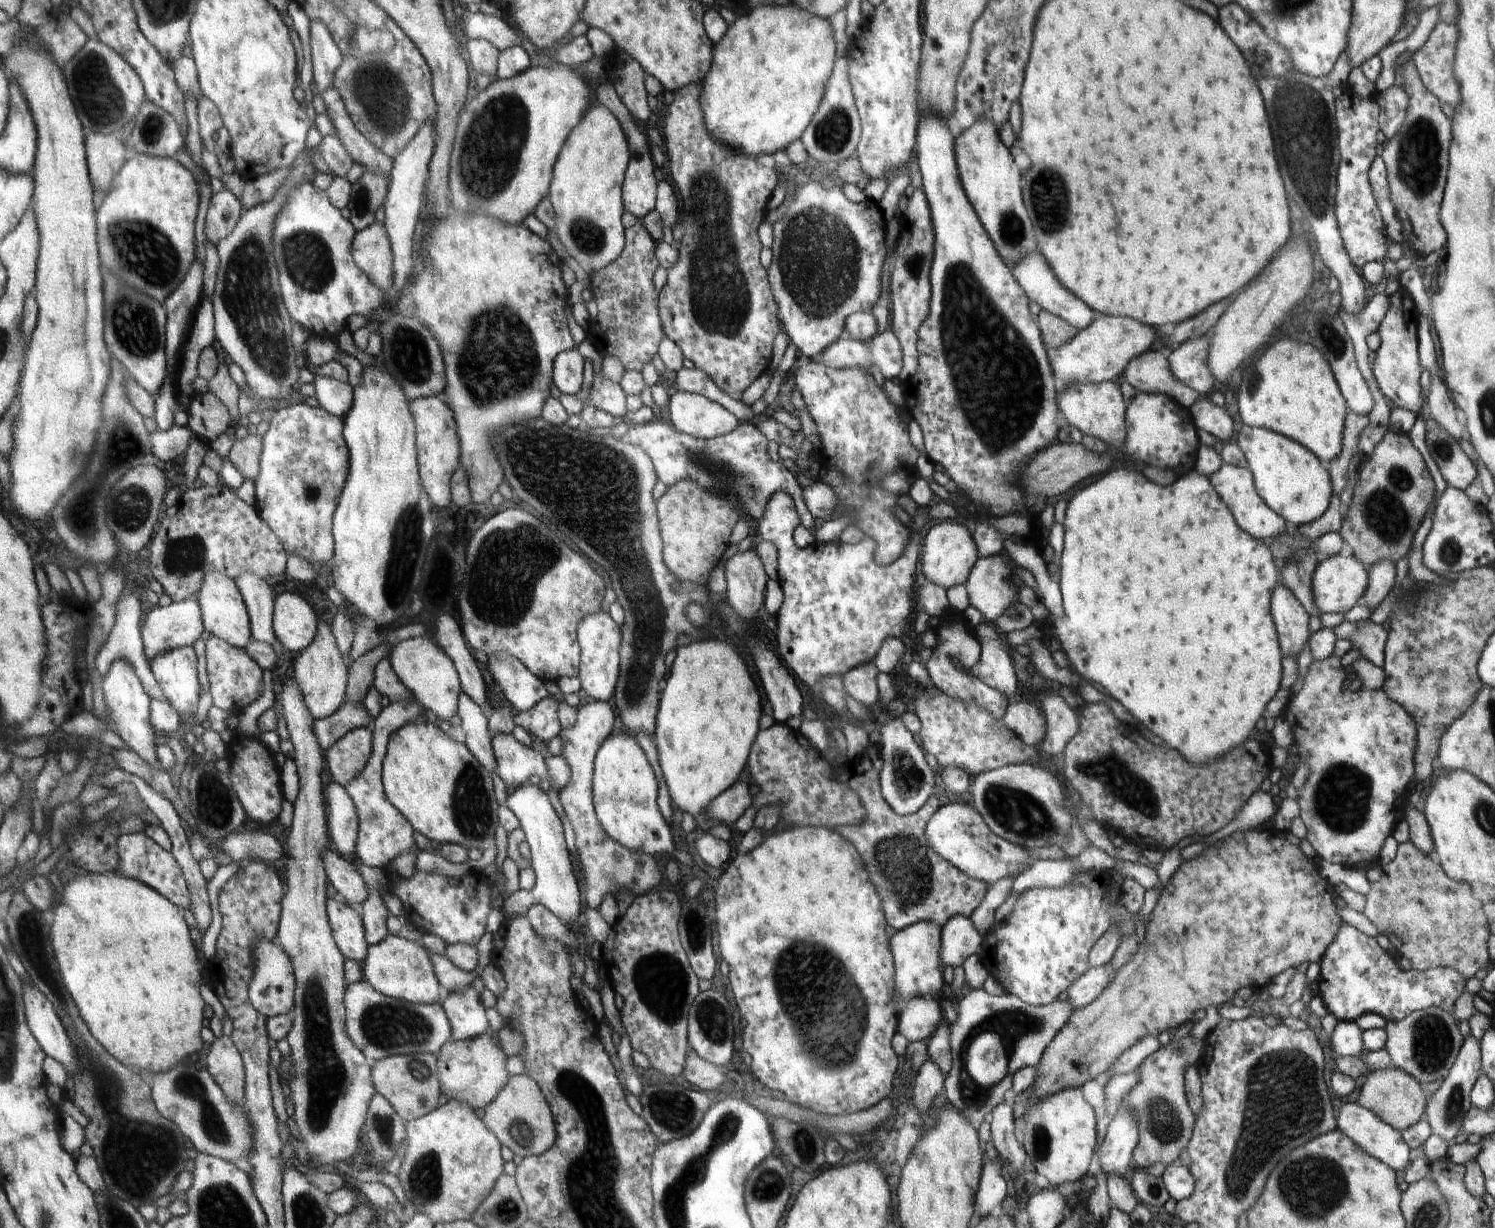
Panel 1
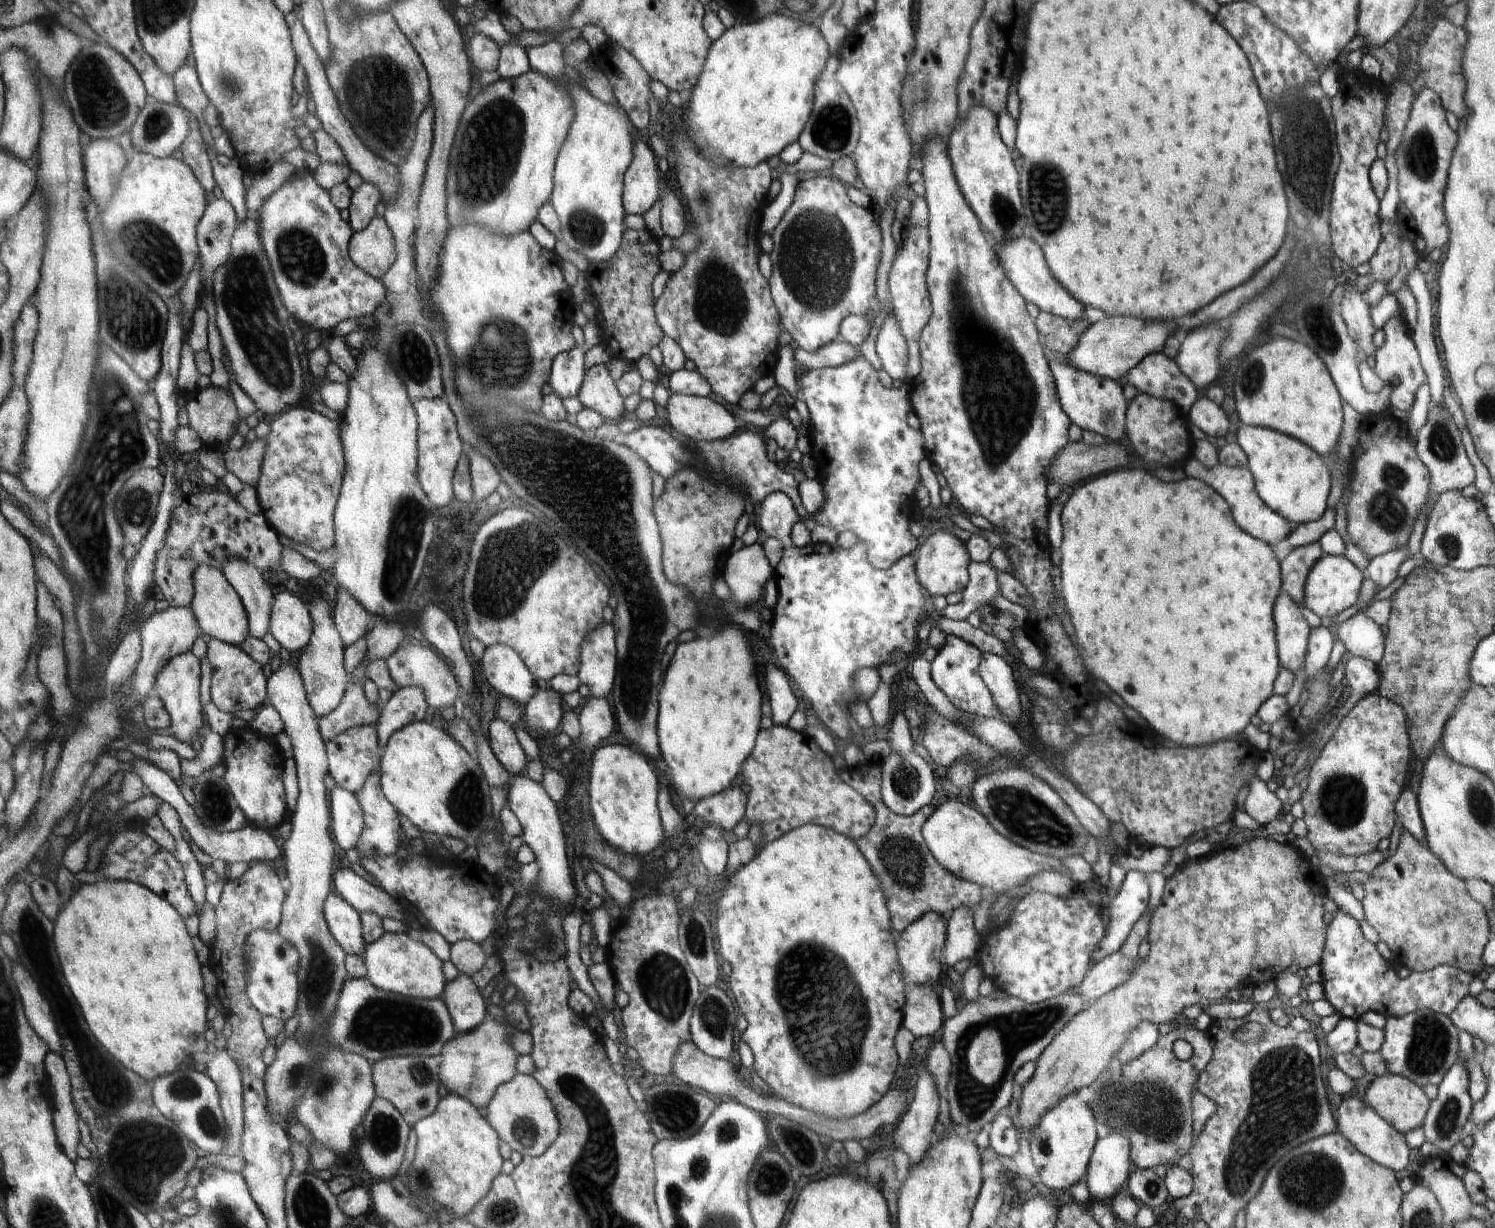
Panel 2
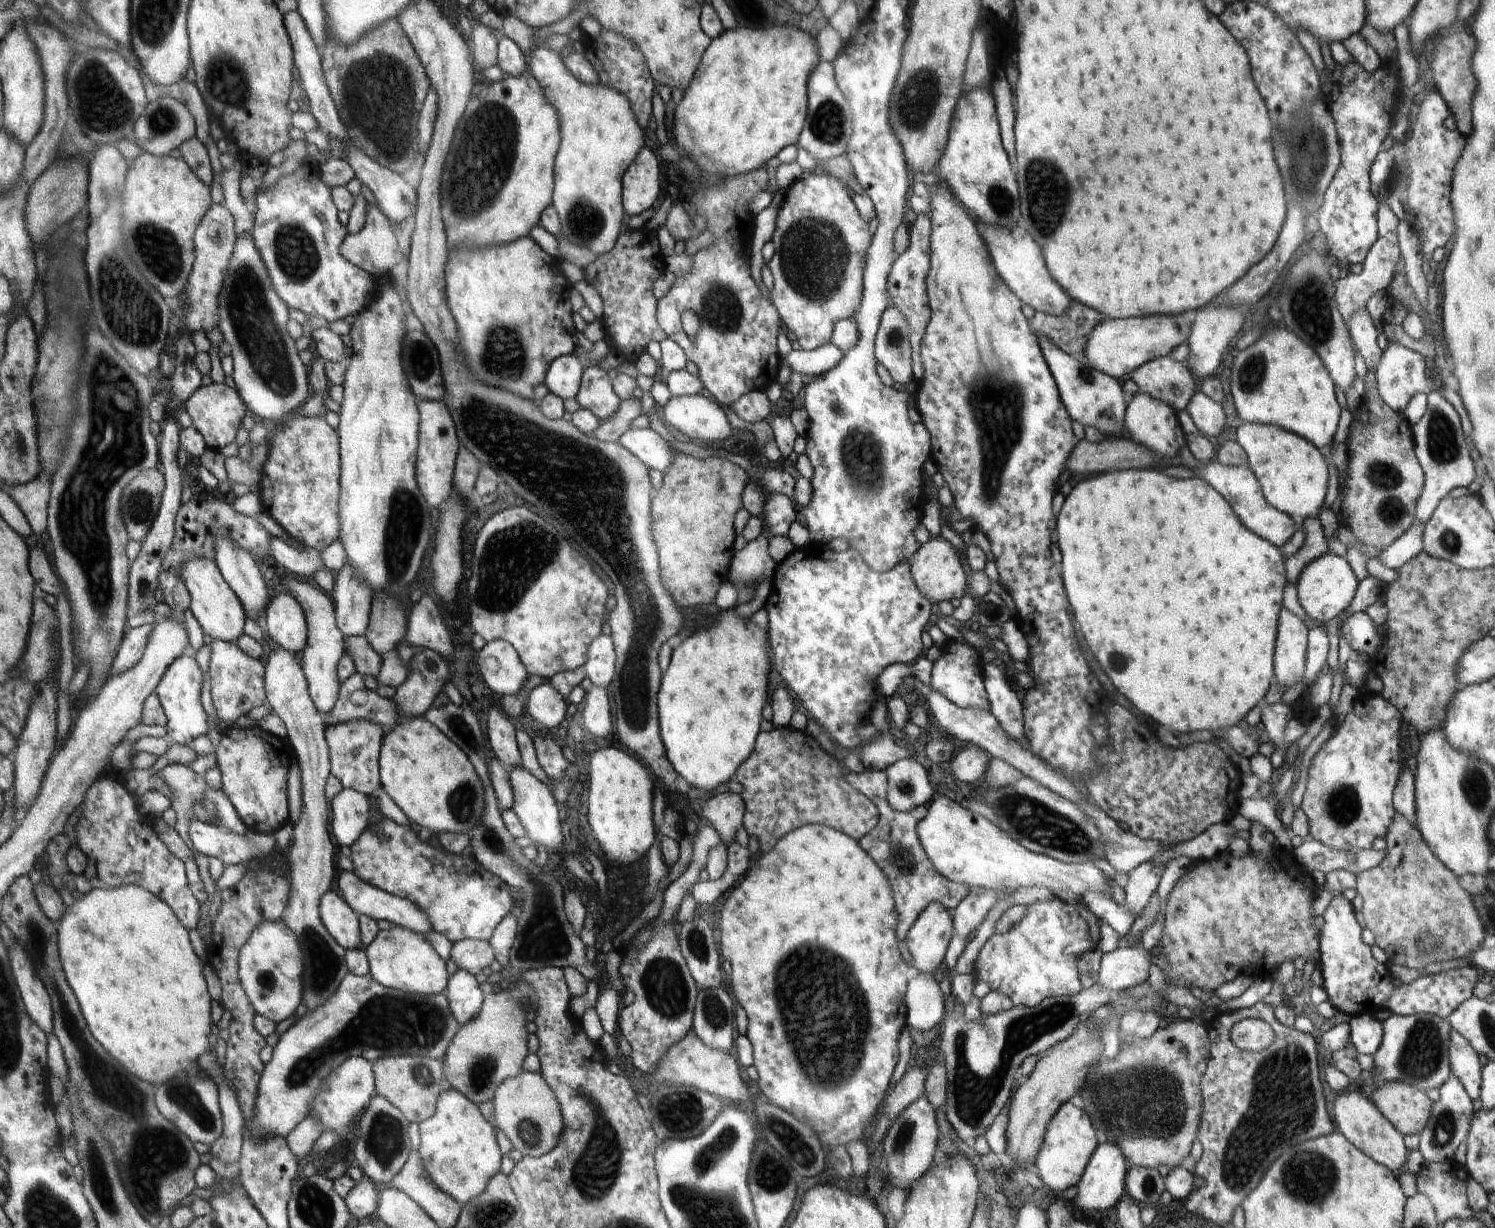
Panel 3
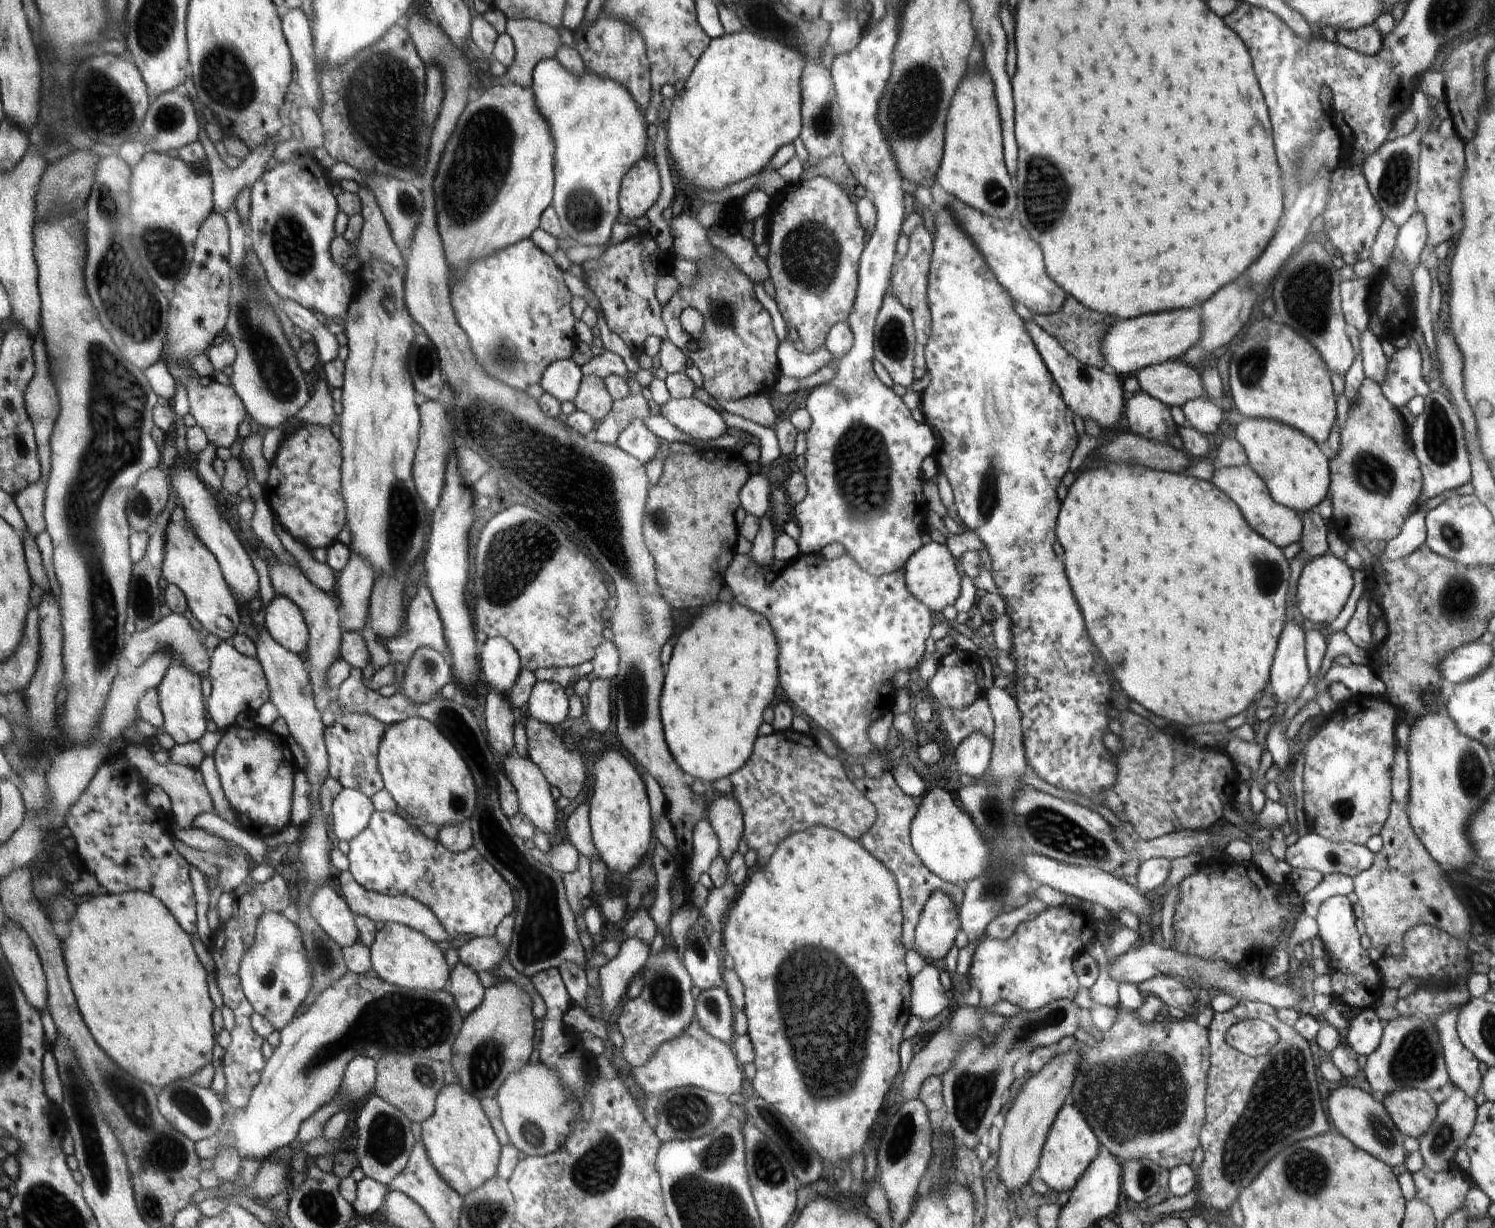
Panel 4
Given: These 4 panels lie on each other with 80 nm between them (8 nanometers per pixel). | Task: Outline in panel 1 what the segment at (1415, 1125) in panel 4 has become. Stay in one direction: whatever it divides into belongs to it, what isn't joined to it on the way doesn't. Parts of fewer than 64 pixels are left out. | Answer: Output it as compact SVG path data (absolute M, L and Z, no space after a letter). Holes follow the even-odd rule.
M1390 1065L1388 1068L1366 1074L1366 1081L1360 1090L1357 1104L1370 1110L1376 1118L1392 1126L1394 1130L1401 1132L1424 1118L1427 1096L1422 1084L1402 1068Z

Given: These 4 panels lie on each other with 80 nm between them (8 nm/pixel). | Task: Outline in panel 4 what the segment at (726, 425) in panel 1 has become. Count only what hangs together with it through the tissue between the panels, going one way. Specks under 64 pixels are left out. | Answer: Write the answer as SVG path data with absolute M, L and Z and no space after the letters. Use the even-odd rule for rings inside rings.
M695 396L687 399L670 397L668 402L660 407L659 414L680 432L692 438L711 440L727 432L720 412Z

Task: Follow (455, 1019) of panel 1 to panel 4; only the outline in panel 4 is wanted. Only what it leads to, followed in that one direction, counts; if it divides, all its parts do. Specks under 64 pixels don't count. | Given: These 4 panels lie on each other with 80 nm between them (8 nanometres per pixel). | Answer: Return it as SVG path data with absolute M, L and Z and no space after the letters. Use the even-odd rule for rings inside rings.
M460 960L454 967L448 990L453 994L462 1014L472 1013L481 1005L482 996L485 996L476 970Z

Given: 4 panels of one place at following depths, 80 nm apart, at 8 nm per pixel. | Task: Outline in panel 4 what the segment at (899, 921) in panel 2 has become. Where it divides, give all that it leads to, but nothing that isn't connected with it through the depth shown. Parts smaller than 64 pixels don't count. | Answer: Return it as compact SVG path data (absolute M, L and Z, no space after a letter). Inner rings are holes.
M891 768L886 769L878 780L864 776L860 779L855 778L854 782L857 789L863 795L866 795L866 798L873 803L874 808L877 810L875 823L858 841L867 851L870 851L870 854L882 861L897 879L905 913L903 939L905 940L906 950L912 950L915 945L915 930L929 896L937 890L946 891L953 896L955 903L960 903L964 896L963 886L946 882L945 879L941 879L933 871L928 870L921 858L914 852L910 838L910 827L912 819L916 816L919 802L906 796L900 790L900 787L894 780Z

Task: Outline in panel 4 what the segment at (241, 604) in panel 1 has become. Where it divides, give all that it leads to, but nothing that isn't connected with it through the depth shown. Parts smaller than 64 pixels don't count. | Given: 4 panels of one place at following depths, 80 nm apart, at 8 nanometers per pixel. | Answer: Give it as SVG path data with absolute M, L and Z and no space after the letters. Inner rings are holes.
M178 504L168 527L167 553L164 565L164 578L168 583L176 583L187 600L187 608L202 626L222 641L233 638L239 629L241 605L232 588L226 582L215 554L199 539L187 525L185 510Z

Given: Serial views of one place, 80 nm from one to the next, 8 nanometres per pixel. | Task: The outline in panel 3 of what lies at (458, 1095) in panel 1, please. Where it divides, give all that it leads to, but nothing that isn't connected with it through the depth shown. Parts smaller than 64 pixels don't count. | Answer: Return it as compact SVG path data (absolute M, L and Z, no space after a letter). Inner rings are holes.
M517 992L488 993L480 1016L468 1025L462 1025L446 1049L443 1058L446 1080L452 1089L461 1091L473 1103L492 1101L501 1082L516 1077L518 1070L522 1070L522 1062L528 1054L528 1021L522 1012L522 999L524 997Z

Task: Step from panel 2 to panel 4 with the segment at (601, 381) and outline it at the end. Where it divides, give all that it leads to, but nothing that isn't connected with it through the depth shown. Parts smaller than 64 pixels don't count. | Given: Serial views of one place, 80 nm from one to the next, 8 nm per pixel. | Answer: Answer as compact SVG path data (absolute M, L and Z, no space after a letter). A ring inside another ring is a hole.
M583 375L578 394L573 400L576 410L588 413L598 422L610 412L613 402L603 379L596 375Z

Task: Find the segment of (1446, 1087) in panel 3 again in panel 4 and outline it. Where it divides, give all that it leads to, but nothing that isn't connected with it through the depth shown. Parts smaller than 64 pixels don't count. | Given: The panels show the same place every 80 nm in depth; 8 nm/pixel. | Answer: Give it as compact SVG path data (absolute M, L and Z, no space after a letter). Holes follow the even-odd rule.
M1447 1087L1446 1093L1448 1098L1437 1106L1437 1113L1430 1128L1419 1138L1423 1166L1427 1166L1435 1173L1441 1173L1451 1166L1456 1152L1463 1147L1465 1140L1470 1136L1477 1117L1477 1105L1473 1098L1453 1087Z

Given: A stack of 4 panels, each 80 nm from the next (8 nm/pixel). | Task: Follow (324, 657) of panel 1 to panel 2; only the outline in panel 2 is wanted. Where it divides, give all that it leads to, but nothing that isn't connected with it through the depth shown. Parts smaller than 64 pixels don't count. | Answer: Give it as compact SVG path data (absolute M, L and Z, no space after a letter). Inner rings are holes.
M314 597L309 602L309 613L313 619L313 634L308 645L302 649L302 654L298 658L297 669L301 672L305 690L309 697L309 702L313 706L315 713L326 716L333 712L341 704L345 690L350 681L345 671L344 644L337 626L332 622L330 606L322 600L322 597Z

